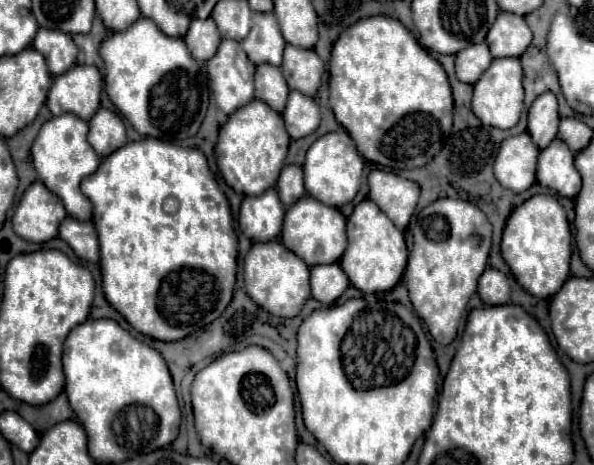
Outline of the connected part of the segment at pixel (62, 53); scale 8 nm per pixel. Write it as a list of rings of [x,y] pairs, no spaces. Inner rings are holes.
[[[38,29],[34,39],[34,49],[46,55],[46,63],[52,75],[66,73],[76,63],[78,47],[70,35],[62,35],[62,31],[46,31]]]

